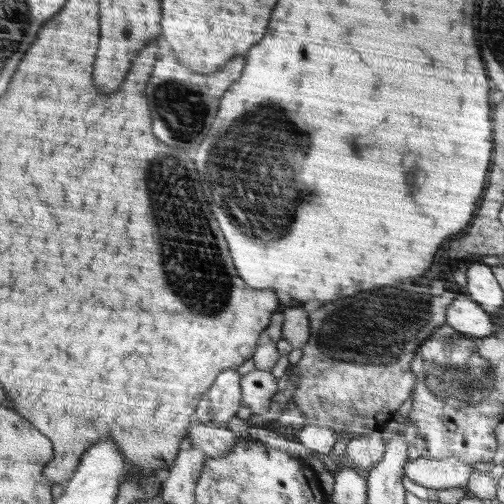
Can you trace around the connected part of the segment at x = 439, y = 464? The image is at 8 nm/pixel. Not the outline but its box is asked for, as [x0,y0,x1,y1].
[403,457,487,490]

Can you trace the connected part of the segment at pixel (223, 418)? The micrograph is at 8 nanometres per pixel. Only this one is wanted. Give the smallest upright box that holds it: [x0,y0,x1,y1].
[210,368,242,425]

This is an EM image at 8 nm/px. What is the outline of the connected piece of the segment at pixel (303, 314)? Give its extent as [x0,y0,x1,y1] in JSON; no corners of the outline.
[282,303,310,348]

